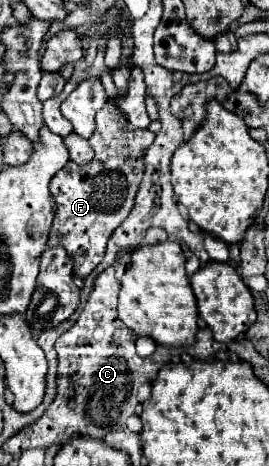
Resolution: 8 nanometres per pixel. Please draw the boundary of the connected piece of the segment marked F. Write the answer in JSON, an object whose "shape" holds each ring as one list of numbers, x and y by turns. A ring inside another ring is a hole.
{"shape":[[114,99,96,115,96,133,88,139,96,157,88,165,68,163,50,181,50,191,56,201,56,217,50,229,48,247,64,247,74,263,74,275,86,279,102,261,106,243,114,229,128,217,134,207,134,195,144,175,142,157,154,141,148,129,134,129,116,107]]}

